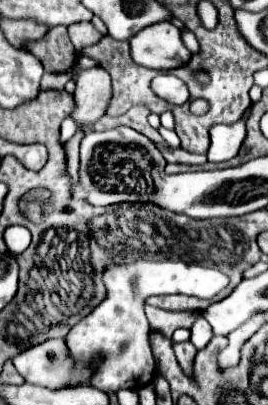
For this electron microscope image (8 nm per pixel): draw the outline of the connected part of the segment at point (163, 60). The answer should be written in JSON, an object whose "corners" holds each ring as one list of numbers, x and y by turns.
{"corners":[[169,21,141,29,129,43,133,61,149,69,175,69,185,65,191,57,181,43,179,29]]}

